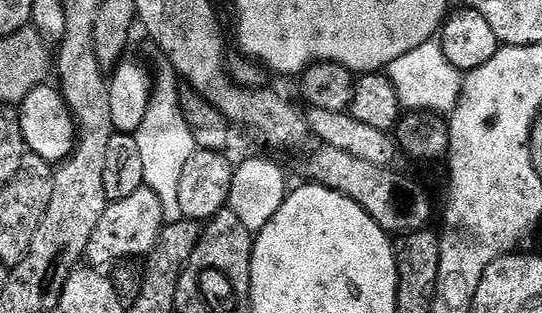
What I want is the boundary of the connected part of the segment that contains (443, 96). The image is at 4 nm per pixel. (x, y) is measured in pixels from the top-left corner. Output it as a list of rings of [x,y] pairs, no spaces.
[[[430,41],[403,53],[403,57],[392,59],[387,65],[387,76],[397,90],[402,108],[409,113],[432,113],[448,116],[461,99],[463,73],[447,61],[440,42]]]

